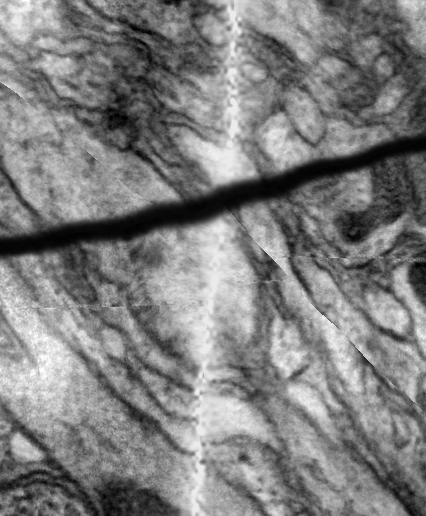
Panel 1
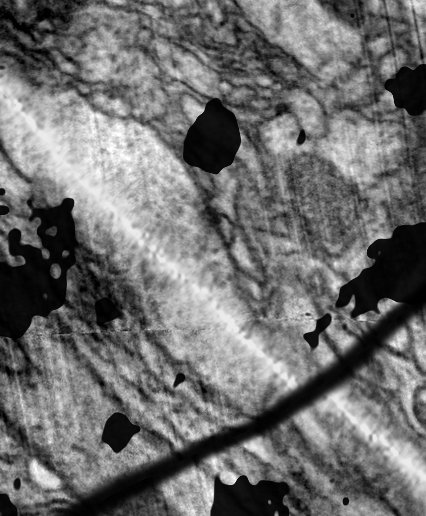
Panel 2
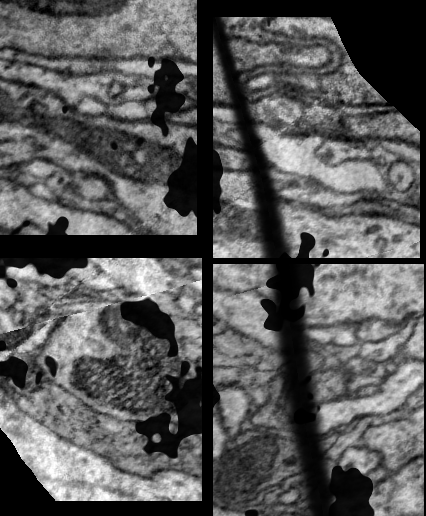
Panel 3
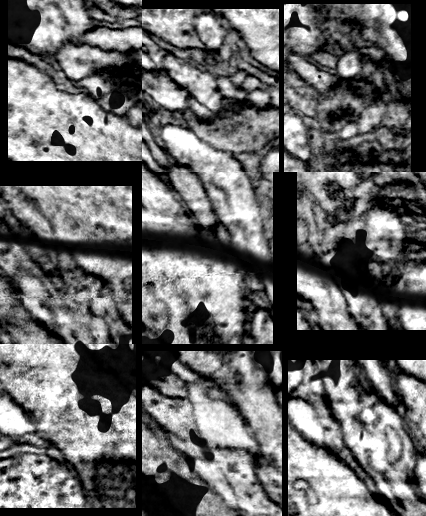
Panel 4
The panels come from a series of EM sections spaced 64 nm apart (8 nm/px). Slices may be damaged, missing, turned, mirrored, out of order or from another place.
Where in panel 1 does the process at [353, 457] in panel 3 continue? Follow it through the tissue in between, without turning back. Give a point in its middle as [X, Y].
[214, 31]

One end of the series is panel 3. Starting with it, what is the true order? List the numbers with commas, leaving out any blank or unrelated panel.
3, 4, 1, 2

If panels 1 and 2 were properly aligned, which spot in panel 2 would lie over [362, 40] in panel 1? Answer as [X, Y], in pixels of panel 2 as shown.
[367, 42]

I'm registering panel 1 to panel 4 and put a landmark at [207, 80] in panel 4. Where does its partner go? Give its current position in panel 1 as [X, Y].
[210, 78]

